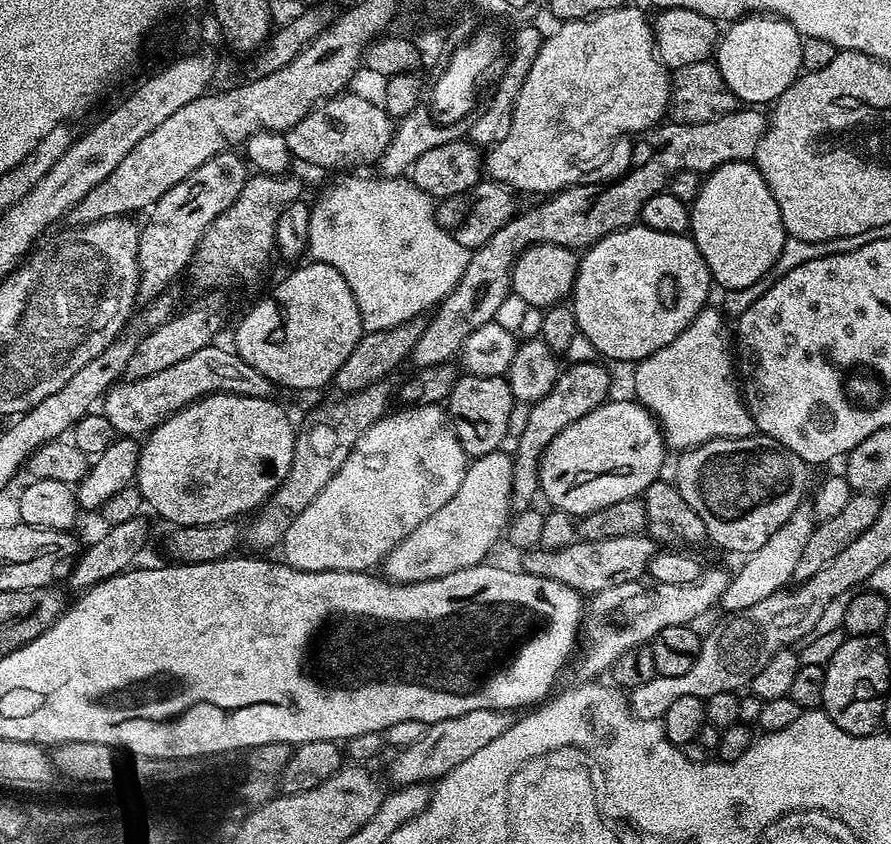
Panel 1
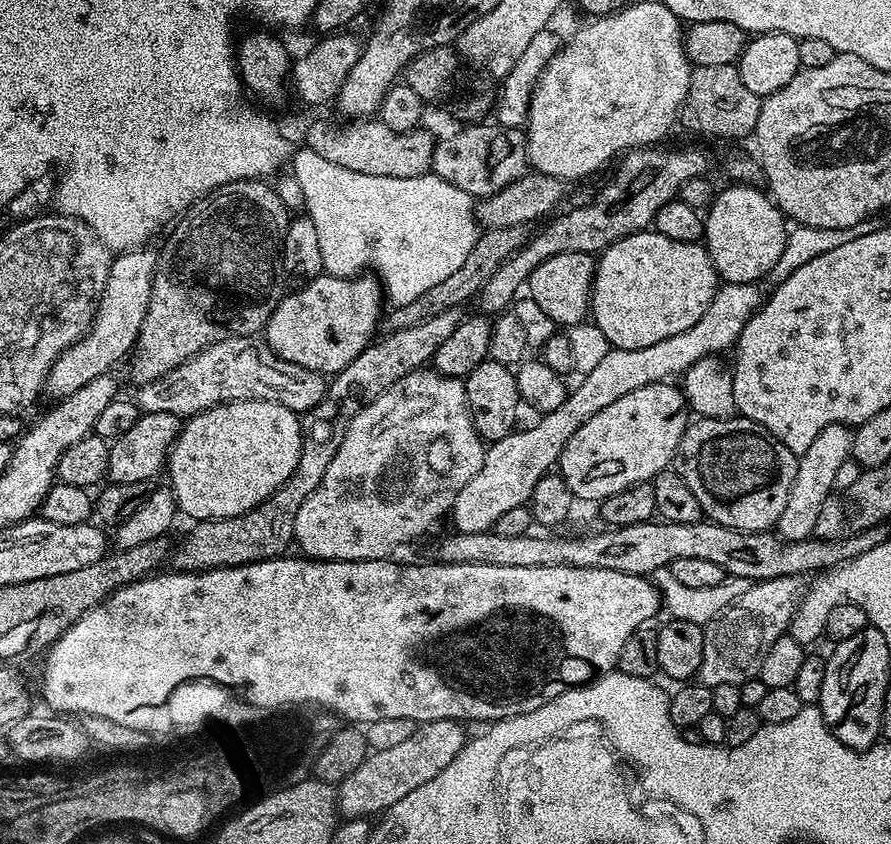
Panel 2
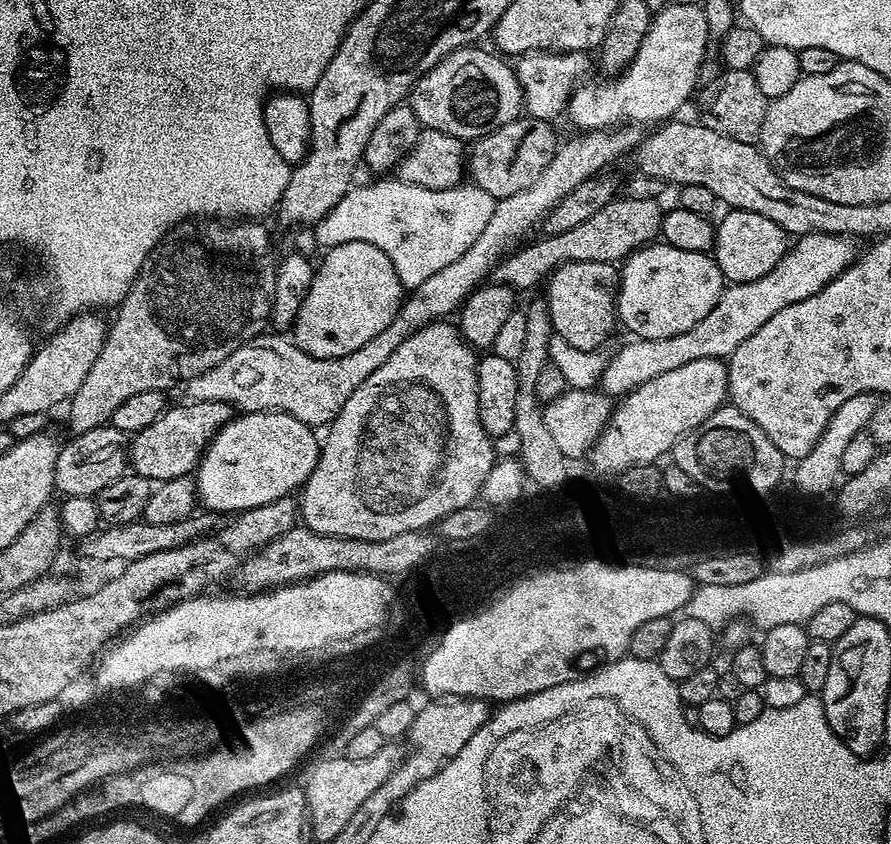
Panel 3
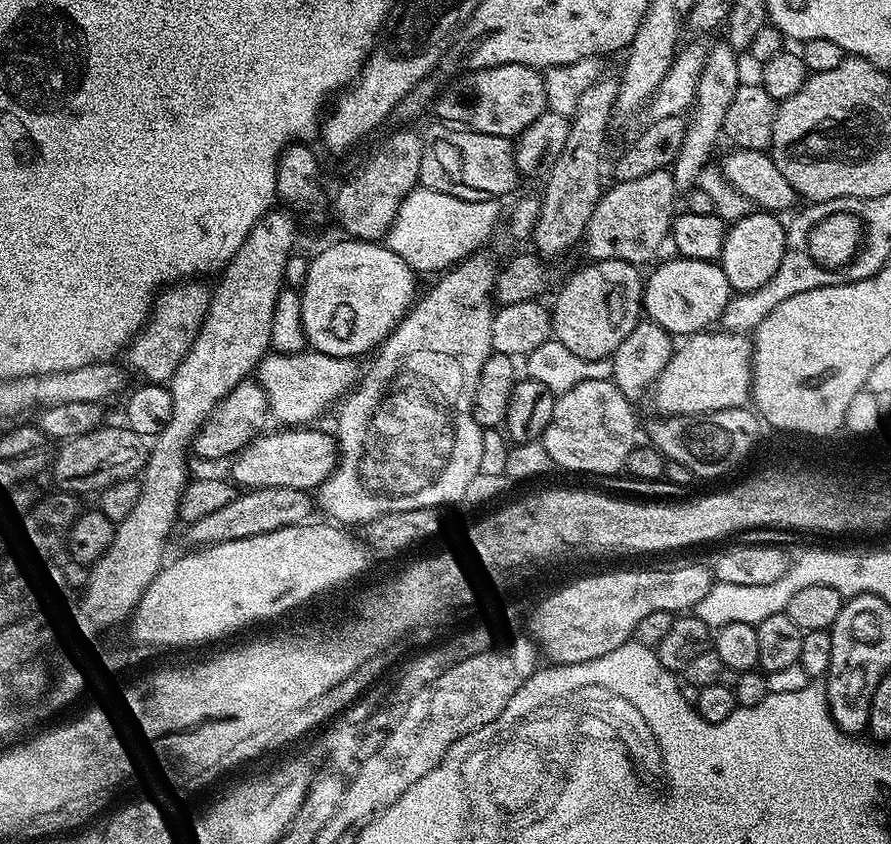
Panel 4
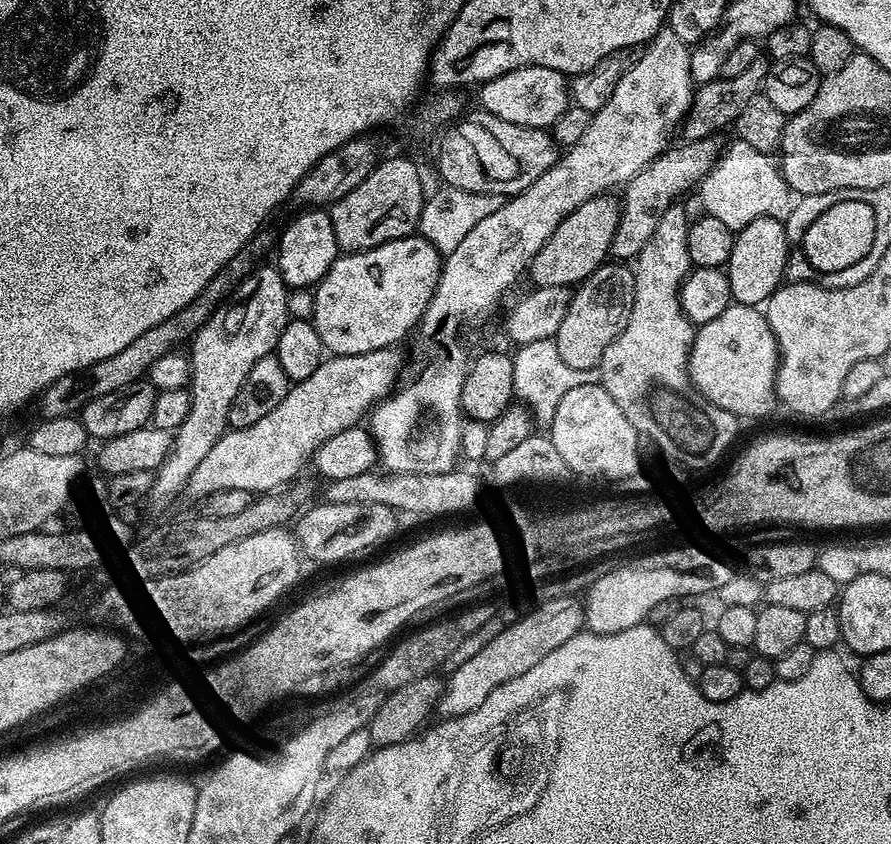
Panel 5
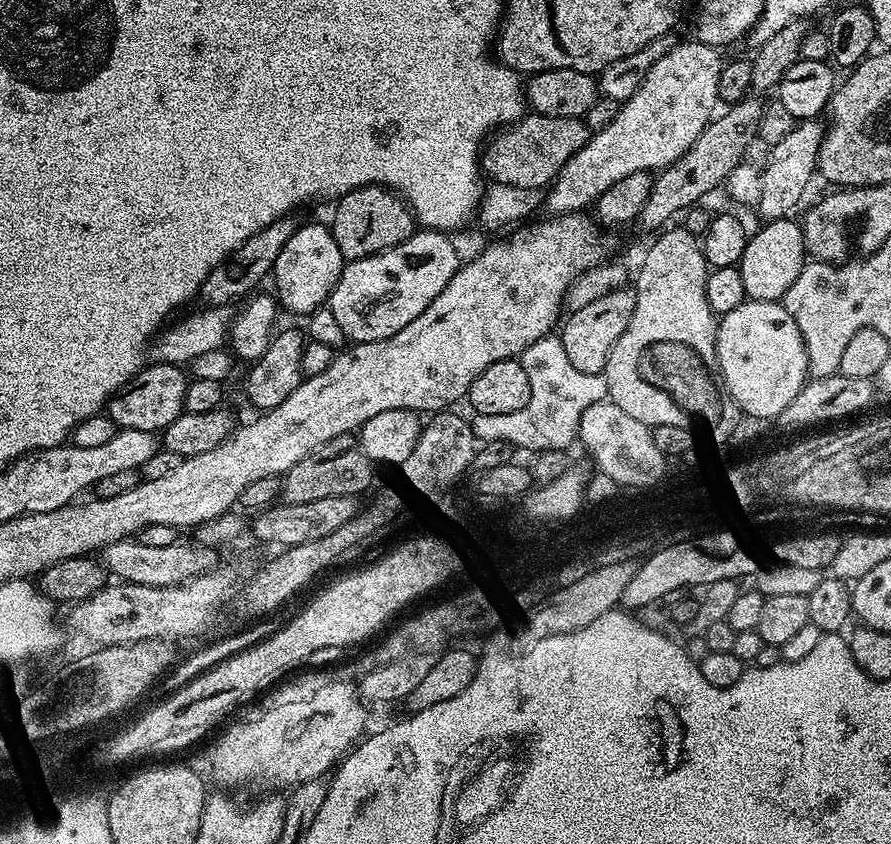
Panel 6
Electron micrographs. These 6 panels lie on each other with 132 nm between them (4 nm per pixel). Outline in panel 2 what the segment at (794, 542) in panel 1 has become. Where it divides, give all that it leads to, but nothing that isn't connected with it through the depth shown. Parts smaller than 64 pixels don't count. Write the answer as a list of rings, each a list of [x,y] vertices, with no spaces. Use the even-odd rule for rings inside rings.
[[[831,424],[814,438],[810,450],[799,453],[796,465],[794,486],[790,490],[790,498],[782,510],[782,518],[777,522],[775,531],[786,540],[806,540],[816,531],[818,514],[822,510],[822,502],[831,496],[836,483],[834,477],[842,462],[850,459],[852,454],[853,429],[846,424]]]

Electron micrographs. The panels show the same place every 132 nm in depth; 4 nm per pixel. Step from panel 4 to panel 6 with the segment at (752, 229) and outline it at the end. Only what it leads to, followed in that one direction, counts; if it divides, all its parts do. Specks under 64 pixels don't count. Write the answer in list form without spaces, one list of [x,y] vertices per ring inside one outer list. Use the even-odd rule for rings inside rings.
[[[795,219],[769,220],[751,233],[749,242],[739,262],[744,294],[750,300],[779,301],[790,290],[806,263],[804,233]]]

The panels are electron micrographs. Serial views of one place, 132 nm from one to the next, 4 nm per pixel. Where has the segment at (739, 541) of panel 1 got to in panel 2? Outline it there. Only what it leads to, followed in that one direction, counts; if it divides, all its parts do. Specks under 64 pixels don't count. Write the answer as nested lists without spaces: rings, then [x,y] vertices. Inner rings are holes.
[[[708,418],[700,423],[704,424],[689,423],[688,429],[684,432],[684,440],[687,442],[681,443],[678,452],[681,457],[688,456],[691,452],[696,456],[708,456],[712,452],[712,461],[708,464],[712,472],[718,471],[723,466],[724,456],[736,456],[740,448],[748,448],[751,444],[756,448],[764,444],[764,465],[756,476],[756,484],[748,480],[745,484],[738,485],[736,492],[725,494],[724,504],[718,497],[708,496],[707,490],[702,488],[699,478],[694,473],[687,471],[683,473],[683,478],[690,486],[690,490],[694,490],[696,497],[700,500],[703,515],[715,523],[739,532],[766,532],[775,529],[777,522],[782,518],[782,510],[790,498],[790,490],[794,486],[798,463],[797,453],[791,452],[778,437],[765,435],[763,431],[757,430],[758,425],[753,420],[728,418],[721,422],[716,418]],[[752,431],[756,431],[753,436],[751,436]],[[689,442],[696,445],[691,448],[688,445]]]

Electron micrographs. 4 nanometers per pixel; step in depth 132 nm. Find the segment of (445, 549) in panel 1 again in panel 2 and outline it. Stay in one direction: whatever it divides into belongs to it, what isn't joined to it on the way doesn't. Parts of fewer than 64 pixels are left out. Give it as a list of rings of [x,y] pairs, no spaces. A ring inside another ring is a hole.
[[[721,283],[706,314],[702,314],[702,318],[698,318],[690,330],[662,338],[662,342],[654,342],[654,346],[642,346],[642,350],[609,347],[606,358],[602,358],[594,370],[579,377],[580,385],[553,412],[546,413],[533,428],[521,427],[506,438],[493,440],[487,445],[478,474],[474,474],[474,478],[470,478],[470,482],[466,482],[466,486],[462,486],[454,498],[450,513],[453,529],[456,532],[486,532],[496,525],[506,510],[525,507],[532,498],[538,480],[553,471],[574,430],[578,430],[582,422],[590,422],[594,414],[606,410],[610,402],[618,402],[618,398],[630,394],[630,390],[642,390],[642,386],[683,377],[690,366],[694,366],[694,362],[707,356],[724,354],[720,352],[727,348],[729,351],[742,334],[746,322],[762,303],[760,287],[759,283]]]

